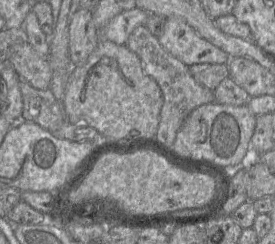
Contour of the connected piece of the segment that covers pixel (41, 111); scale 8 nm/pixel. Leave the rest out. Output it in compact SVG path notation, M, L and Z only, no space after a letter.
M20 78L19 89L23 102L20 121L34 122L50 133L67 122L62 105L50 89L38 90Z

